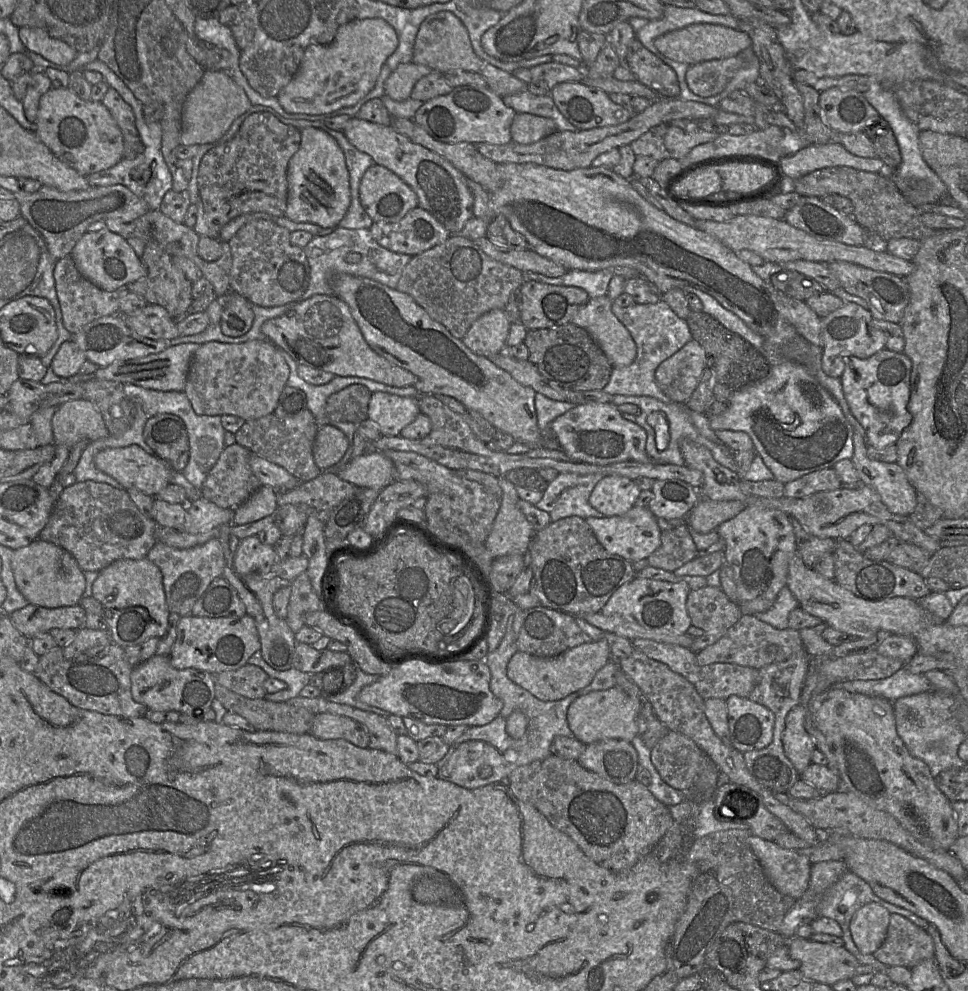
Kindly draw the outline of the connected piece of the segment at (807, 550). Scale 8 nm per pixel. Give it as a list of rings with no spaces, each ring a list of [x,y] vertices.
[[[791,518],[791,523],[795,534],[797,553],[807,567],[812,568],[822,556],[833,553],[837,540],[820,538],[808,533],[795,518]]]

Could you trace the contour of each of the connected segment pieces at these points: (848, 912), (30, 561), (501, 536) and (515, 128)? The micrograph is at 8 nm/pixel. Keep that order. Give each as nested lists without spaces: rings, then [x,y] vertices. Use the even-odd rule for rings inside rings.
[[[846,871],[833,885],[831,885],[820,897],[820,900],[817,904],[817,918],[818,917],[827,917],[835,920],[841,927],[842,930],[842,940],[844,942],[844,947],[856,957],[860,964],[871,965],[877,971],[884,971],[888,966],[878,961],[872,954],[863,954],[856,947],[855,943],[852,940],[850,932],[850,921],[853,917],[853,914],[864,904],[869,902],[875,902],[883,907],[885,907],[890,914],[900,914],[905,918],[909,919],[915,925],[925,929],[928,926],[928,922],[914,914],[913,912],[906,910],[902,907],[896,906],[889,902],[886,902],[879,898],[871,889],[871,887],[863,879],[855,875],[850,871]]]
[[[36,539],[14,550],[11,567],[17,588],[31,604],[47,608],[74,606],[83,597],[86,586],[83,571],[76,559],[56,544]]]
[[[504,476],[499,477],[499,486],[502,490],[501,504],[494,520],[491,533],[485,542],[485,546],[494,559],[510,554],[524,555],[529,550],[536,532],[517,505],[520,498],[517,494],[516,486],[505,479]]]
[[[516,113],[510,127],[512,141],[528,145],[557,131],[555,122],[529,113]]]

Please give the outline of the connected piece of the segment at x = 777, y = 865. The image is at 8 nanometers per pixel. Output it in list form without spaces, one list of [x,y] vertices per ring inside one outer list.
[[[750,835],[746,841],[770,883],[780,893],[799,899],[809,885],[812,864],[808,858],[758,836]]]

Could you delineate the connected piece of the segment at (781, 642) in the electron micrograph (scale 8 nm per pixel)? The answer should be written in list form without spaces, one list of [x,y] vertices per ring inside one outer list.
[[[742,614],[740,619],[718,641],[696,653],[696,661],[701,666],[731,663],[759,670],[771,663],[788,660],[802,649],[804,646],[799,631],[790,628],[776,629],[758,620],[754,615]]]

